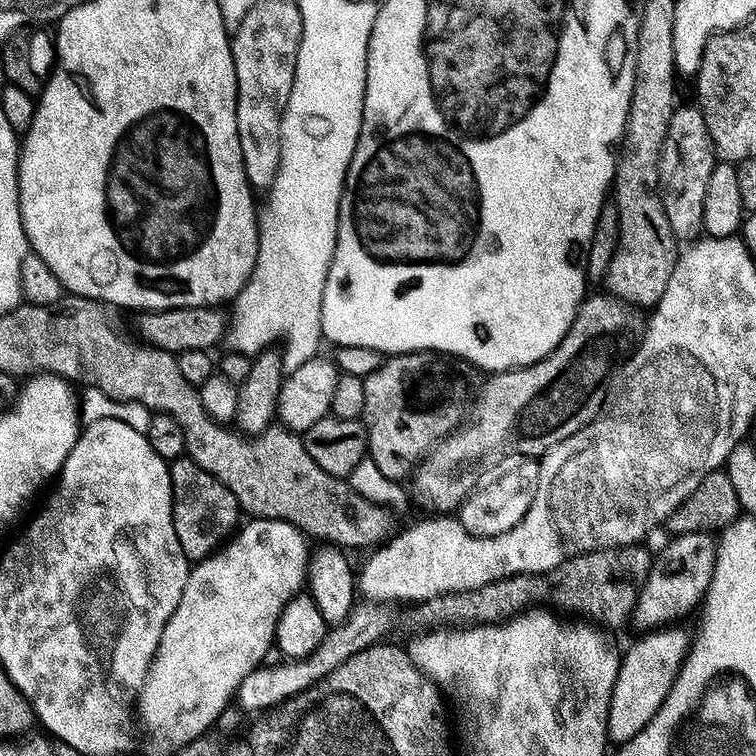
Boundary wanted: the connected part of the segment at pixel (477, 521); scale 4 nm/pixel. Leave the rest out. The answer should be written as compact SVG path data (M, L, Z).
M508 456L499 467L499 474L493 482L485 481L474 491L458 509L458 519L468 533L476 537L492 537L512 529L525 516L538 490L540 477L539 463L533 457Z

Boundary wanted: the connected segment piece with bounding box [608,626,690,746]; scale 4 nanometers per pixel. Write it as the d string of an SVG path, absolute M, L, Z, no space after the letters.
M665 626L659 630L648 630L641 640L636 640L620 657L618 678L610 694L608 711L608 739L613 745L622 746L630 742L643 730L646 722L658 714L674 678L678 678L680 667L688 657L690 632L681 626Z

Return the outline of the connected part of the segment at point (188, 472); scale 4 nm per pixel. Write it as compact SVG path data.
M181 458L171 461L168 473L172 483L172 517L178 546L182 546L182 554L186 554L188 561L199 562L229 539L230 533L237 527L236 519L242 516L240 503L230 490L226 490L226 486L222 486L222 482L218 482L218 478L206 474L206 470L193 460Z

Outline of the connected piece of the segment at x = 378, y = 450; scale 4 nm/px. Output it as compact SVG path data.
M410 352L385 359L376 372L363 377L362 419L368 431L367 455L386 478L407 481L413 467L432 446L460 427L465 419L464 403L476 376L478 370L467 360L438 352Z

